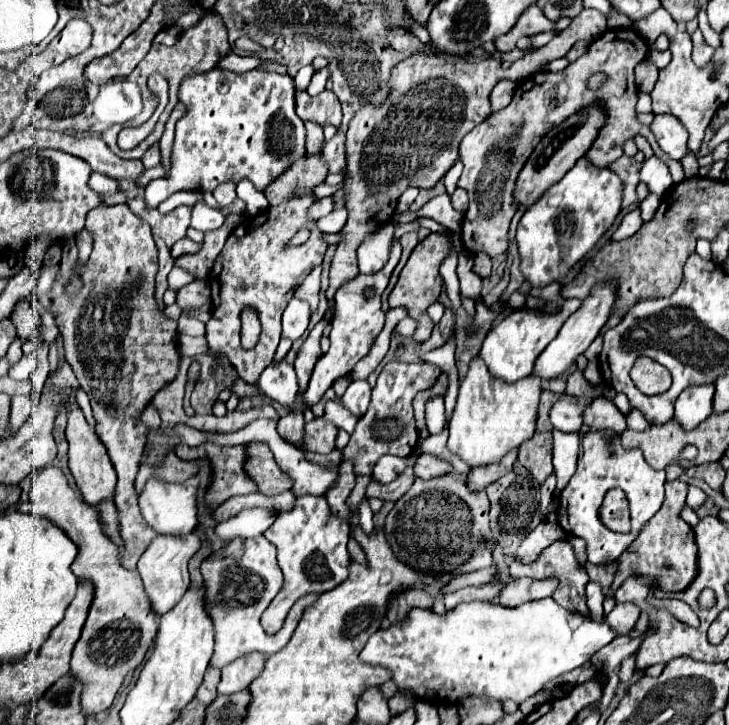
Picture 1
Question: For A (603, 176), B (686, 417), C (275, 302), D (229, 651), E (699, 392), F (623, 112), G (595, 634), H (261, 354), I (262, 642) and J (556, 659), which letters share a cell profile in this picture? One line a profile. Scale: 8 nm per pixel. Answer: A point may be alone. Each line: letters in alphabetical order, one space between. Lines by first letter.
A
B E
C H
D I
F
G J

